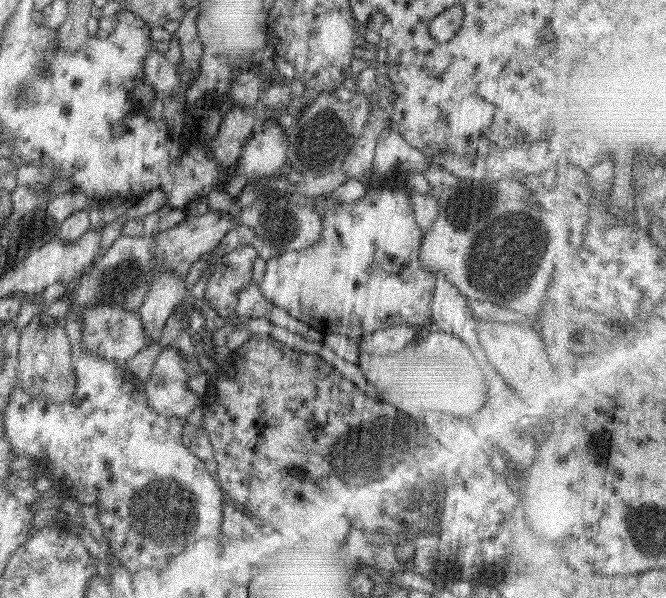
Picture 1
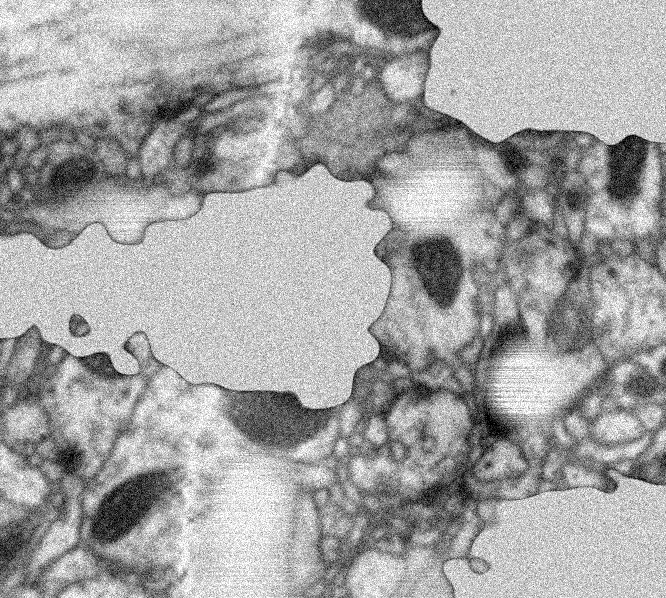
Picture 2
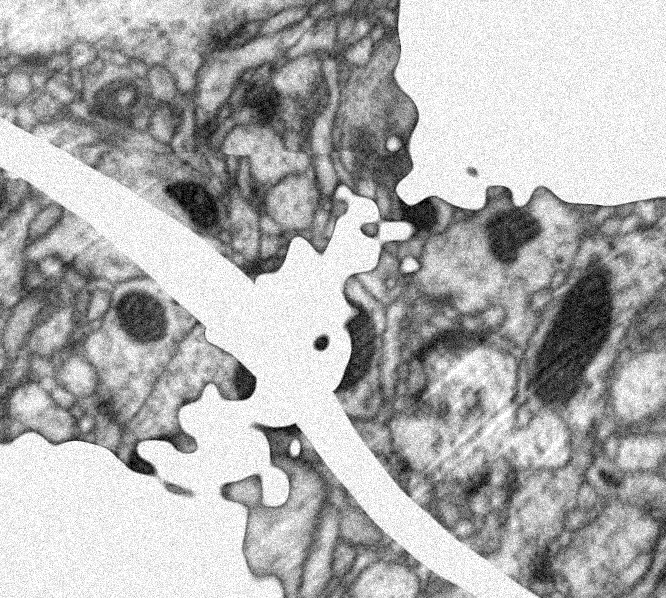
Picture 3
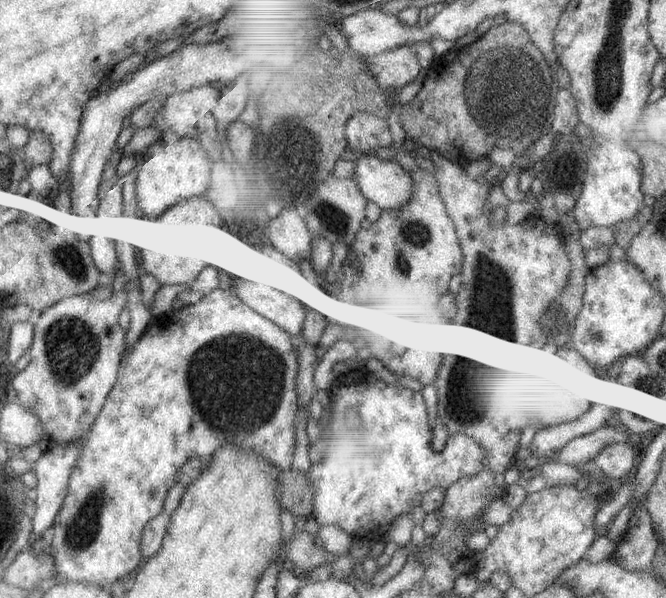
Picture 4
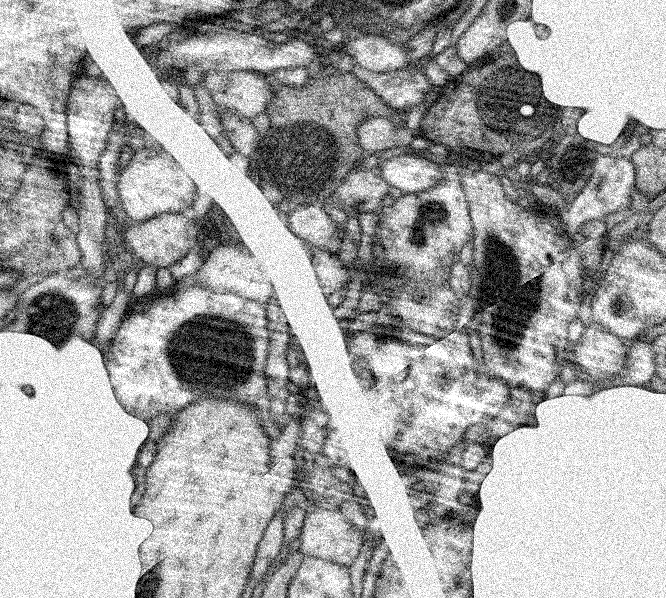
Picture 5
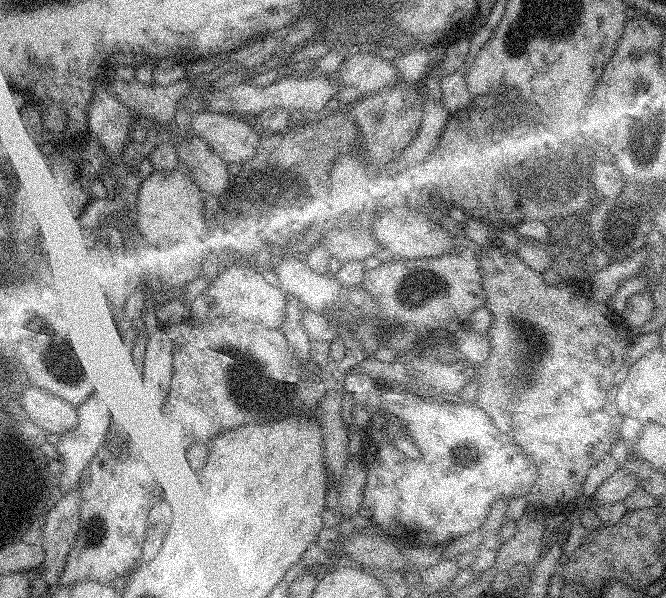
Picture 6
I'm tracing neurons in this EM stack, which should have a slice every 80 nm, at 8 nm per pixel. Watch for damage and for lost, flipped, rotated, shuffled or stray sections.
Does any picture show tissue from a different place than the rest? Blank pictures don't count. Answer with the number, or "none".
1

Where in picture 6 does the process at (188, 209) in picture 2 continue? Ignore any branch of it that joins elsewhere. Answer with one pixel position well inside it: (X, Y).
(169, 207)

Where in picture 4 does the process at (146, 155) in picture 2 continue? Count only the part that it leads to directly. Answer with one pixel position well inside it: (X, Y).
(189, 67)

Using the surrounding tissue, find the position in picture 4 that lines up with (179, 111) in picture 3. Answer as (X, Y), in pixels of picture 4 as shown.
(56, 172)

